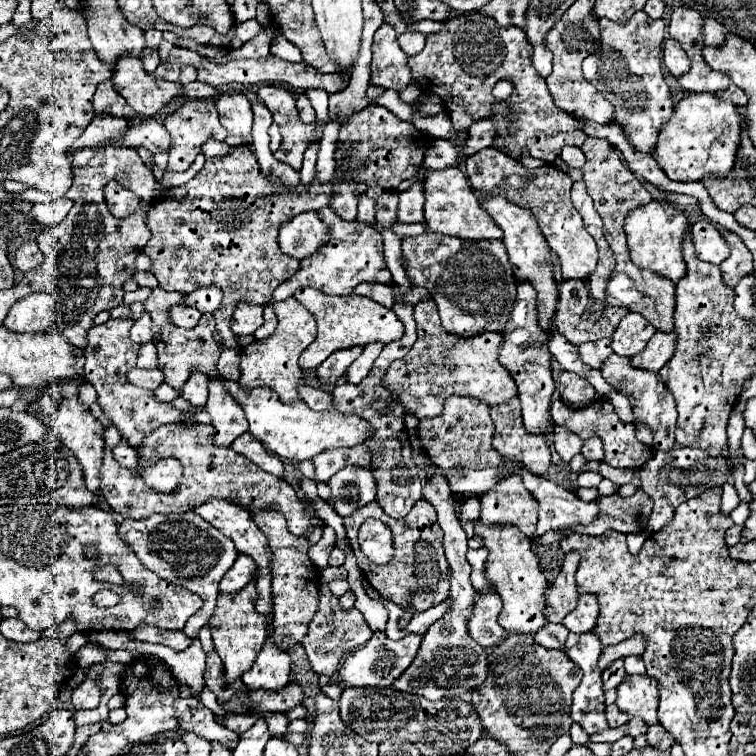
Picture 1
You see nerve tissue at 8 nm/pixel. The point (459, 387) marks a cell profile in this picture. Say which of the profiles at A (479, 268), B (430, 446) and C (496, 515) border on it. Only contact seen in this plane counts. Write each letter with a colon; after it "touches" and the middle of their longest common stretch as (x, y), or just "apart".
A: touches (452, 333)
B: touches (460, 396)
C: apart

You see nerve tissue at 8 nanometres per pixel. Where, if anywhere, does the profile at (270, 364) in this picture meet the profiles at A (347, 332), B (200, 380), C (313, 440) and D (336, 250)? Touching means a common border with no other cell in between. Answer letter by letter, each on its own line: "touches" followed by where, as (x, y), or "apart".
A: touches (299, 303)
B: apart
C: touches (272, 388)
D: touches (283, 299)

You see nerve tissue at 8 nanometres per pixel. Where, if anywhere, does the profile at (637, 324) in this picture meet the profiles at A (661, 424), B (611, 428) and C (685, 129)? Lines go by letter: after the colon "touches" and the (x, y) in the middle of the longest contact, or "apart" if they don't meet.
A: touches (621, 354)
B: apart
C: apart

